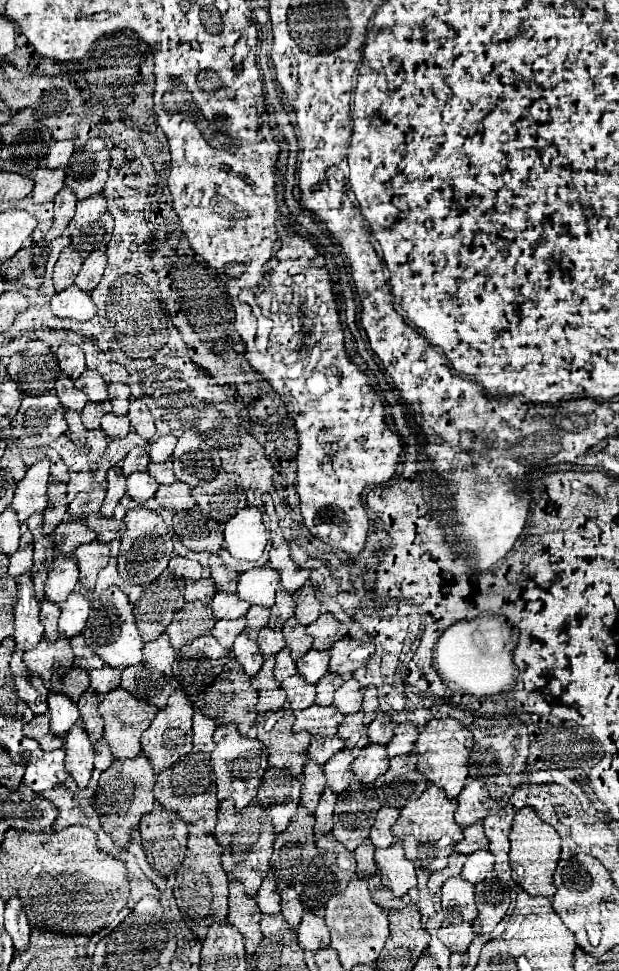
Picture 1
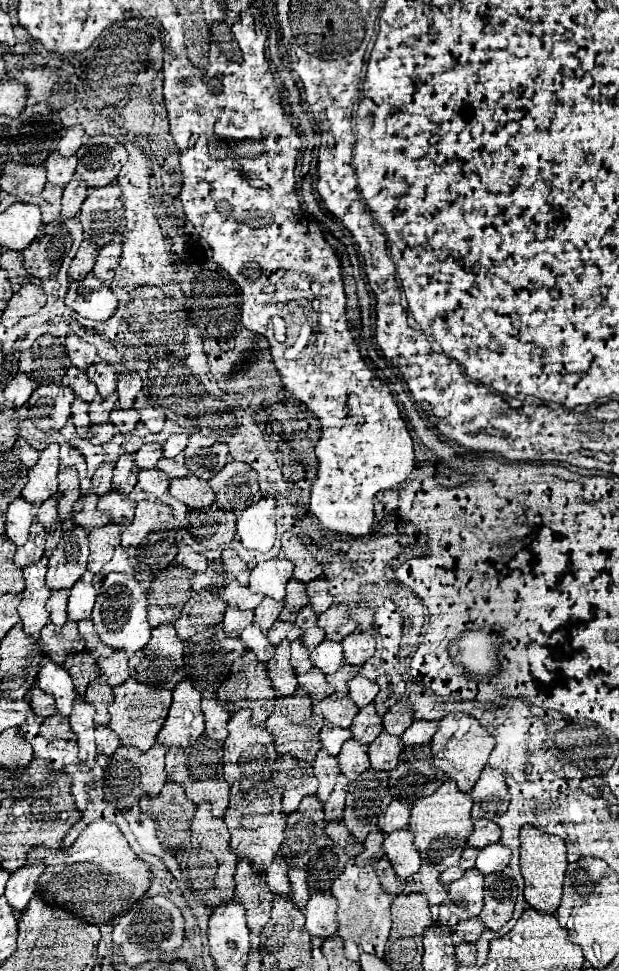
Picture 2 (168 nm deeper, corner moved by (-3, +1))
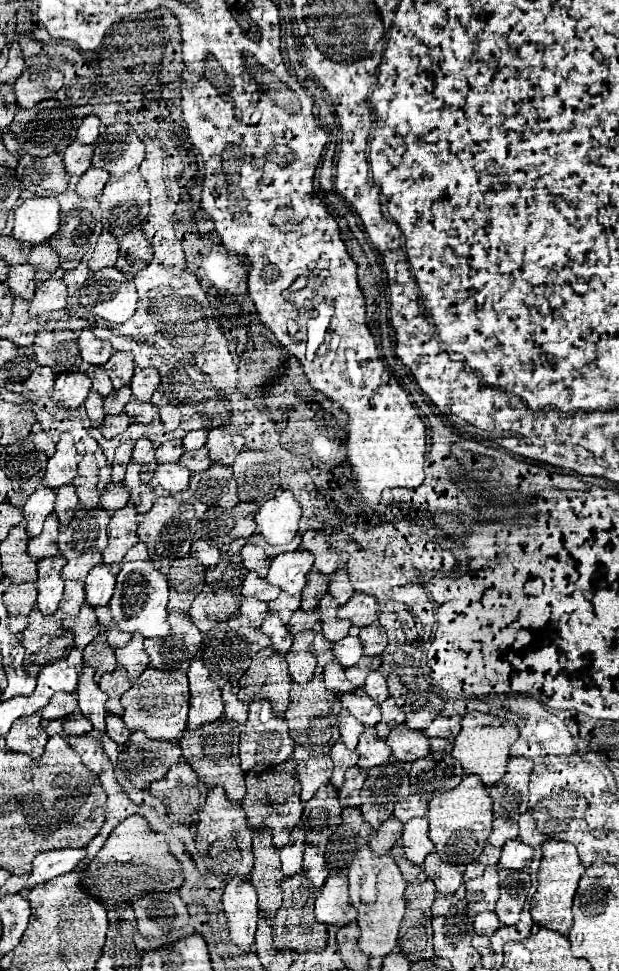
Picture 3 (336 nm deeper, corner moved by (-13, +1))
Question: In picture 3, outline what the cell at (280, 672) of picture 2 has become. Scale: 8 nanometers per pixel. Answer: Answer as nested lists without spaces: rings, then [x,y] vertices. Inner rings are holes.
[[[295,635],[295,643],[291,651],[285,655],[287,665],[289,665],[289,675],[299,685],[305,685],[307,681],[311,681],[317,669],[315,657],[307,651],[309,643],[311,639],[303,639],[303,635]]]

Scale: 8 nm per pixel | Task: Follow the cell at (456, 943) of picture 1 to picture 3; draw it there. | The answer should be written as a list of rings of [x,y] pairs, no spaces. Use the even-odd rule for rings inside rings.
[[[493,911],[479,913],[479,915],[475,917],[473,925],[475,925],[475,933],[477,933],[477,935],[487,935],[487,937],[491,937],[491,935],[501,927],[501,923],[499,923],[499,919],[497,919],[497,915],[495,915]]]

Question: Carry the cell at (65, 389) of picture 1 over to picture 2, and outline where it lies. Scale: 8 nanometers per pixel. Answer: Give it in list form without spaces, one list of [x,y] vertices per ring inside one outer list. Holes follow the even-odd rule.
[[[69,369],[67,379],[69,379],[69,387],[73,389],[73,393],[75,393],[77,397],[81,397],[81,399],[87,401],[87,403],[95,399],[97,387],[93,385],[93,381],[87,377],[85,371],[81,371],[81,369]]]

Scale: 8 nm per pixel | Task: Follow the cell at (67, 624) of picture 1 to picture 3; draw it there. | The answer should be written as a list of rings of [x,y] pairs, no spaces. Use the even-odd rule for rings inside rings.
[[[97,565],[85,579],[85,601],[89,607],[107,605],[115,587],[115,575],[107,565]]]

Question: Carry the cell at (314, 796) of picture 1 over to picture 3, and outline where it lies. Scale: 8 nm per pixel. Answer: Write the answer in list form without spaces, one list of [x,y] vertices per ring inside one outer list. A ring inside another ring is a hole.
[[[339,741],[339,747],[335,743],[335,747],[331,749],[331,759],[333,759],[333,775],[331,775],[331,785],[335,789],[341,789],[343,785],[343,775],[345,771],[357,763],[357,751],[349,751],[341,741]]]

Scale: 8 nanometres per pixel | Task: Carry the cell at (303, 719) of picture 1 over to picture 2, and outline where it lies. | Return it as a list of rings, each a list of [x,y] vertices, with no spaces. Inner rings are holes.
[[[327,697],[313,705],[313,713],[323,715],[325,721],[329,721],[329,723],[335,723],[341,727],[351,727],[351,721],[359,713],[359,707],[353,705],[353,701],[349,697]]]

